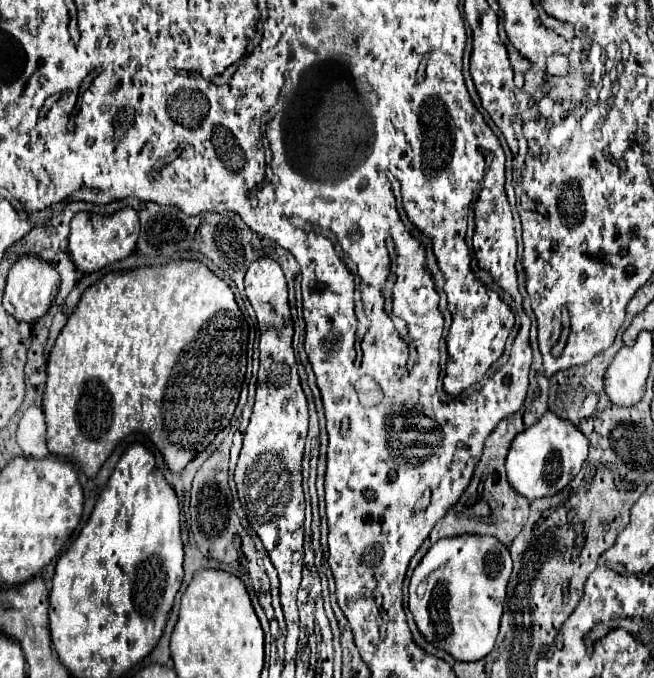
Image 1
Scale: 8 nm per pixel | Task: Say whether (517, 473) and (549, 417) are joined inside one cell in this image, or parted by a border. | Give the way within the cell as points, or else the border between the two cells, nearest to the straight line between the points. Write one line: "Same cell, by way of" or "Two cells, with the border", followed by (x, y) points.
Same cell, by way of (535, 446)

